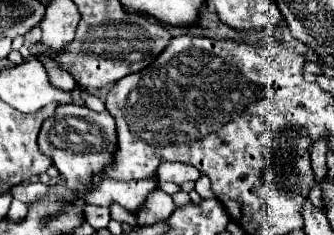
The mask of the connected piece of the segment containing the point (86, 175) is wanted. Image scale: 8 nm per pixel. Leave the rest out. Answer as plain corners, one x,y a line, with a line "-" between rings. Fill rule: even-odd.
72,103
58,105
54,117
46,119
40,129
38,147
42,153
52,157
52,163
66,179
66,185
70,189
86,189
86,185
90,183
90,175
102,171
112,161
112,151
116,149
114,131
114,117
108,111
94,113
92,109

